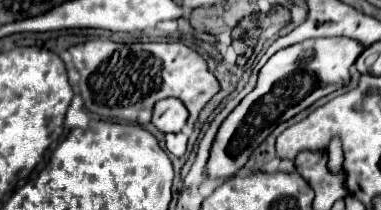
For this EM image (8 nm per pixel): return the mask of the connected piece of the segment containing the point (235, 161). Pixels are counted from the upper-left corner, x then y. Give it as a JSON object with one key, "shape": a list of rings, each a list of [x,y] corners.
{"shape":[[[316,38],[276,52],[262,66],[256,88],[244,96],[244,100],[228,114],[228,120],[220,124],[210,148],[206,178],[234,176],[248,162],[256,146],[260,146],[278,124],[306,110],[316,100],[346,86],[350,80],[350,66],[356,62],[362,50],[364,46],[356,44],[356,40]]]}

